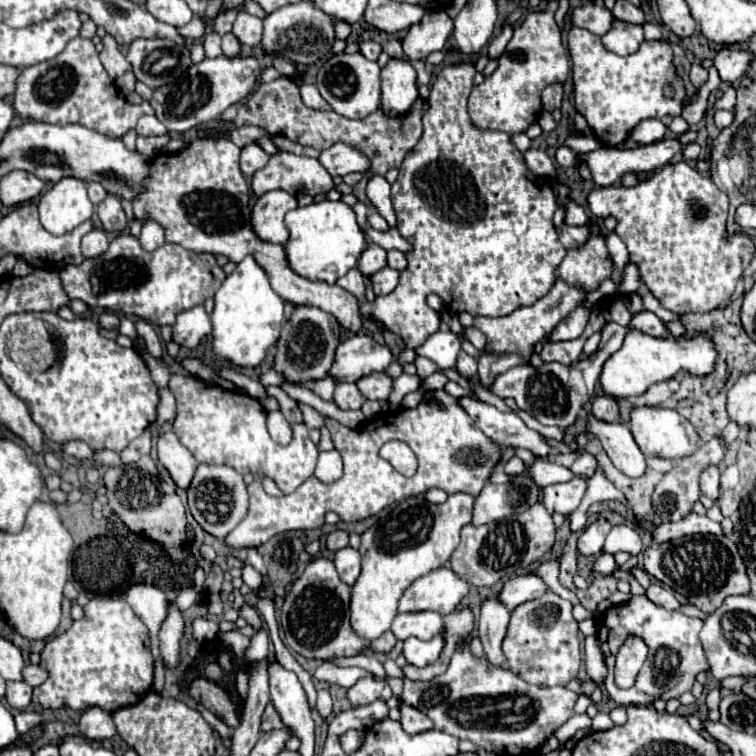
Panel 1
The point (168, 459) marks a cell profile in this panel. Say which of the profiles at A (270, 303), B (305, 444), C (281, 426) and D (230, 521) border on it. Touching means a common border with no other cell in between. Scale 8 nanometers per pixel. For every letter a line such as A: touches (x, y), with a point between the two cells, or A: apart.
A: apart
B: touches (184, 445)
C: apart
D: touches (193, 476)

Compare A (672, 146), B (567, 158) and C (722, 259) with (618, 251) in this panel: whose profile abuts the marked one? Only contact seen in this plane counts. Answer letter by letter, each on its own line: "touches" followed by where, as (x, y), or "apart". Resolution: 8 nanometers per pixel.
A: apart
B: apart
C: touches (623, 242)

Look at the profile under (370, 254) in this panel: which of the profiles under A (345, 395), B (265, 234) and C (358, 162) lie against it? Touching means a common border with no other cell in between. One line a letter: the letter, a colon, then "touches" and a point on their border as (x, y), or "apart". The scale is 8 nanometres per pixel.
A: apart
B: apart
C: apart

